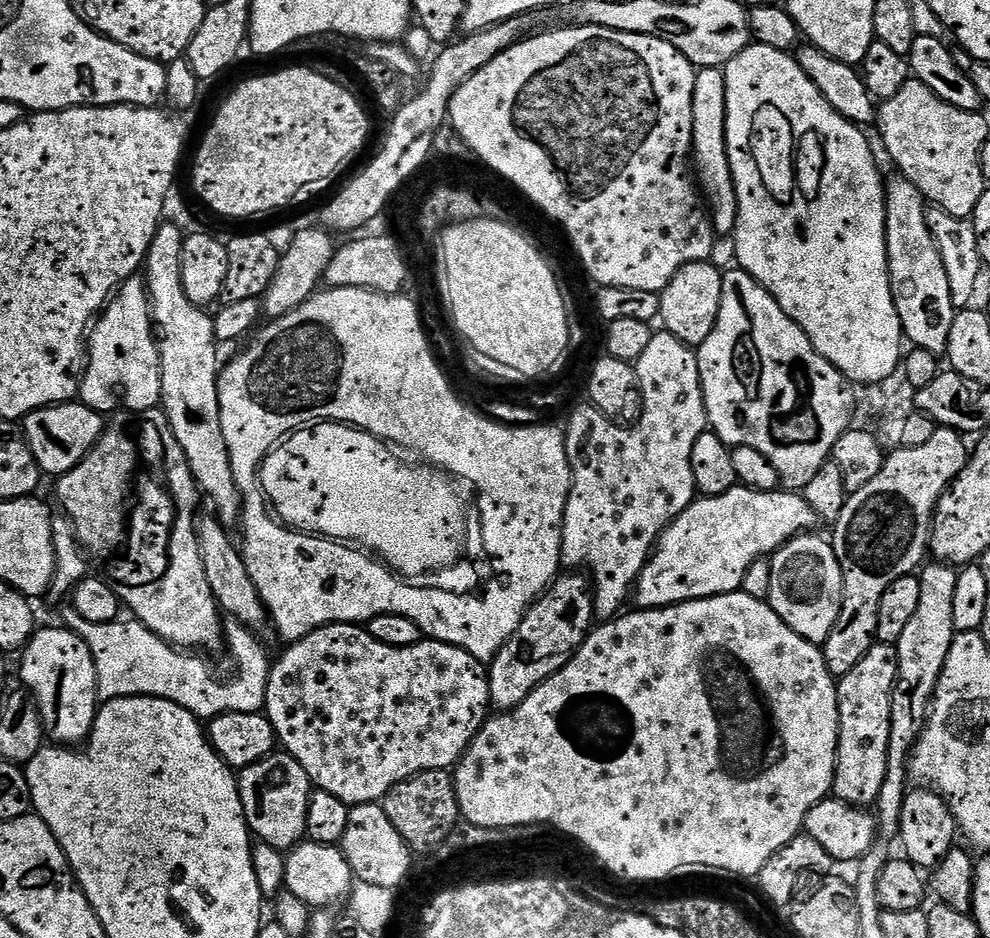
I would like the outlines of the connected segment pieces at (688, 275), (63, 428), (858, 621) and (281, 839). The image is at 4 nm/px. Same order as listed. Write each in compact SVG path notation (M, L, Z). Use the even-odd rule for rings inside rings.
M694 262L682 266L678 274L660 293L660 315L658 317L663 331L674 334L682 343L698 346L710 338L710 330L714 330L718 310L722 302L722 282L724 272L716 269L712 262Z
M83 402L52 404L49 408L34 410L22 421L22 431L28 440L30 450L36 459L36 465L41 473L52 475L52 478L65 476L100 440L104 432L106 420L101 413L96 412Z
M937 427L934 438L922 446L913 448L897 447L896 452L889 451L884 458L882 470L862 490L851 493L842 506L842 514L834 525L836 533L830 536L830 543L841 564L844 597L841 599L841 612L833 629L822 645L826 666L834 677L845 676L866 658L866 654L877 643L878 605L882 602L882 594L898 578L911 576L925 563L930 552L932 539L932 519L936 513L938 502L949 484L962 474L968 465L969 445L964 445L965 437L952 428Z
M277 750L257 764L239 769L238 779L244 817L249 829L263 843L281 850L291 850L305 839L308 830L307 812L314 785L293 756Z

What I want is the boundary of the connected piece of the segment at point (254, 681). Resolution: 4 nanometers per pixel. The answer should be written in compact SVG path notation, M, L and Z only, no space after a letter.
M71 606L65 607L63 627L77 632L86 642L94 658L96 671L96 694L101 701L117 700L123 696L153 696L174 702L202 722L211 722L217 716L231 712L256 714L264 707L269 665L260 664L260 644L255 640L253 629L236 626L226 636L227 647L232 647L236 659L236 677L223 680L203 660L203 655L181 650L175 644L168 644L158 634L139 622L132 624L91 624Z

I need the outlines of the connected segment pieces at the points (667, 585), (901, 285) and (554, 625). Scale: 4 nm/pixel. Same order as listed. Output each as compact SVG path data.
M737 486L731 488L726 494L718 494L717 496L700 496L693 500L683 514L679 516L670 525L660 539L656 541L655 549L652 557L648 559L648 565L642 570L642 574L636 580L634 589L634 604L640 610L647 610L650 608L669 608L672 604L685 604L688 600L705 600L711 596L725 596L728 592L738 592L743 589L744 579L746 578L746 570L750 570L750 566L754 566L754 562L758 562L761 558L768 558L779 551L784 544L788 544L796 536L801 534L808 534L813 531L812 528L818 524L818 517L814 514L814 510L810 506L810 502L806 502L806 498L796 490L777 490L774 492L759 492L753 488L746 488Z
M893 175L893 180L889 179L886 184L886 191L884 197L886 198L886 242L888 243L888 273L890 274L890 282L892 283L892 297L894 298L894 306L898 310L898 318L900 324L904 327L904 334L909 345L921 348L922 350L930 350L936 357L940 358L947 353L948 339L950 338L950 326L954 326L954 318L958 311L958 305L952 301L952 288L954 282L950 278L946 278L946 266L942 254L938 250L938 246L932 237L932 231L928 225L928 209L929 205L926 203L922 193L916 189L910 181L902 175Z
M584 574L557 575L556 579L547 585L546 591L533 604L528 605L528 611L524 613L516 631L509 635L496 657L487 665L491 707L497 713L511 712L522 702L526 702L526 698L530 698L535 688L545 684L555 672L562 670L572 660L572 655L580 649L592 631L595 616L596 606L592 602L592 585L589 577Z

